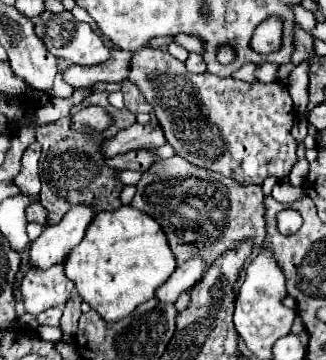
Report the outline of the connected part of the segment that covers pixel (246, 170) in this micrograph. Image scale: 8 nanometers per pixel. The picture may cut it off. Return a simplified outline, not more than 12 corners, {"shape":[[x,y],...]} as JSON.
{"shape":[[137,49],[167,143],[241,185],[297,161],[281,83]]}

